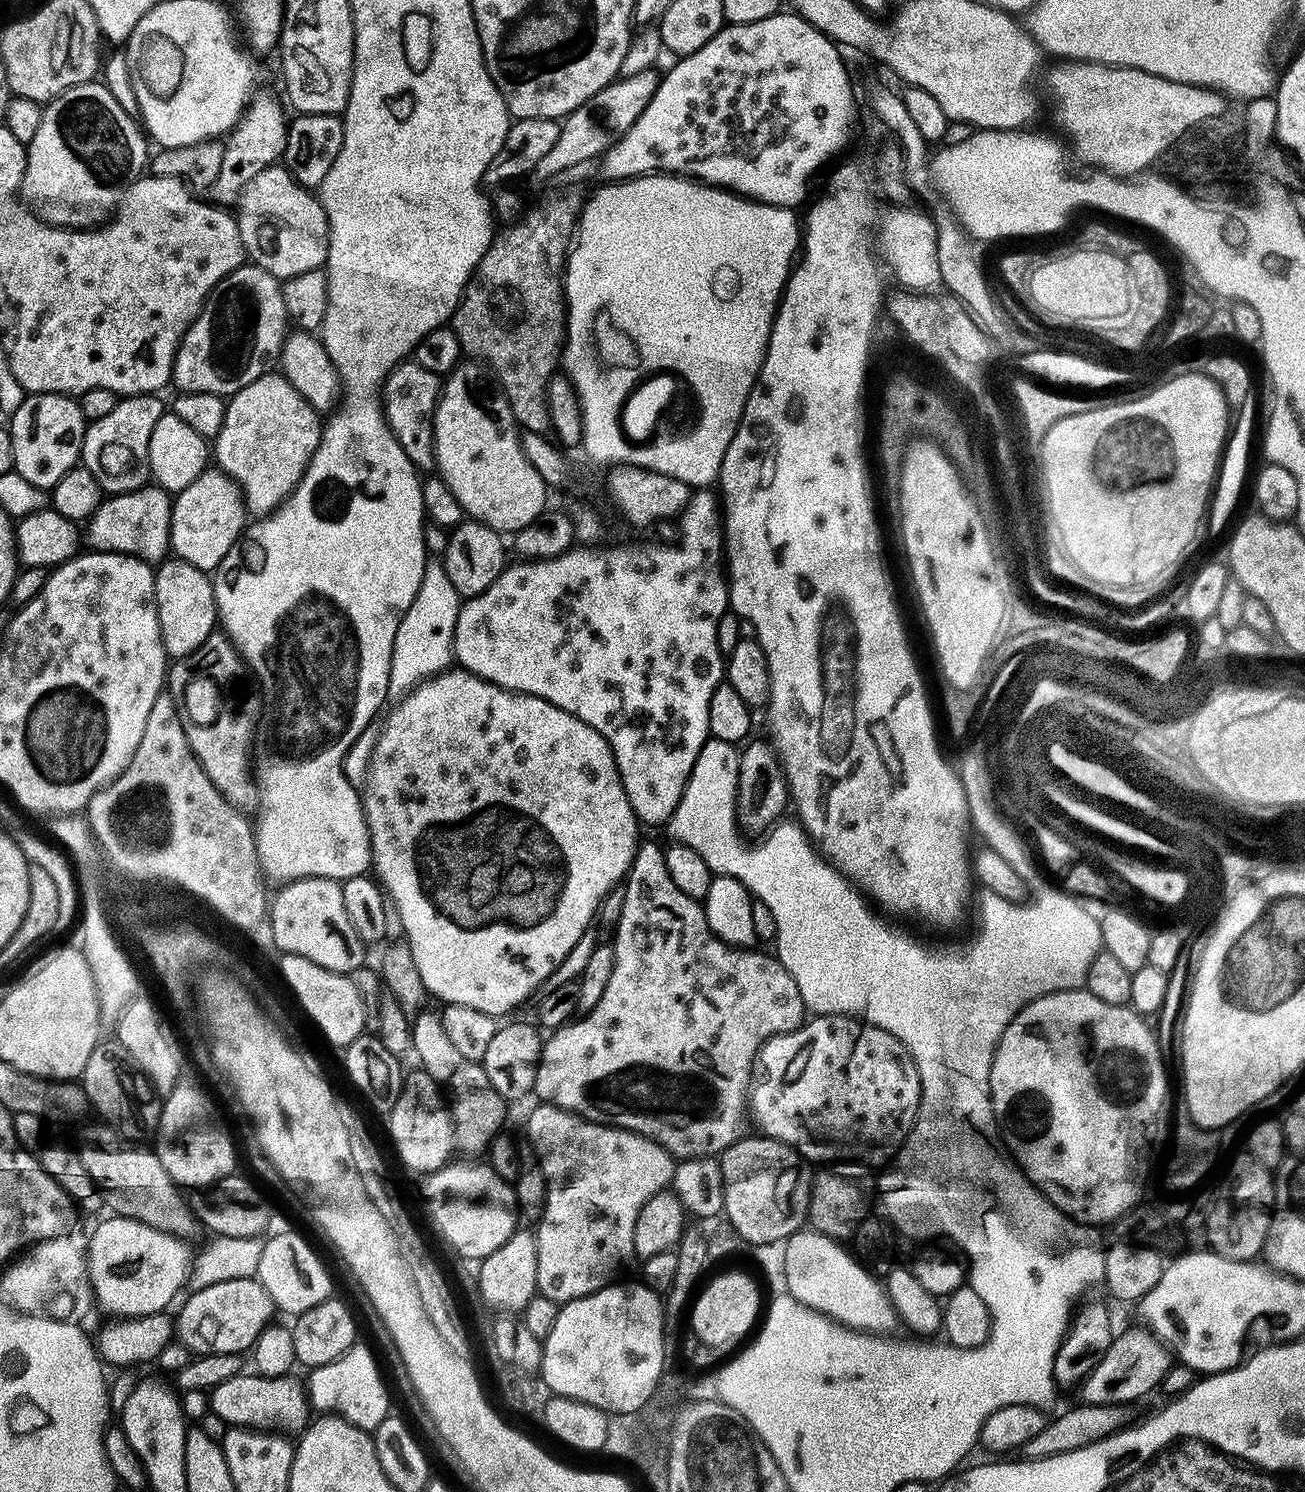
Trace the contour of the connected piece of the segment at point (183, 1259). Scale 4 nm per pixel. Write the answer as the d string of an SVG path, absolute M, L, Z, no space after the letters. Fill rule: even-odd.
M109 1215L109 1220L104 1220L92 1232L92 1237L87 1237L87 1258L88 1258L88 1280L92 1286L92 1294L97 1305L101 1304L106 1311L112 1312L113 1317L116 1318L131 1318L134 1316L149 1316L151 1312L162 1312L164 1307L172 1298L187 1285L188 1272L191 1270L192 1261L194 1257L193 1250L187 1248L189 1246L183 1239L177 1236L171 1236L169 1233L164 1233L162 1230L155 1229L154 1226L144 1225L140 1221L131 1220L128 1217L117 1215Z

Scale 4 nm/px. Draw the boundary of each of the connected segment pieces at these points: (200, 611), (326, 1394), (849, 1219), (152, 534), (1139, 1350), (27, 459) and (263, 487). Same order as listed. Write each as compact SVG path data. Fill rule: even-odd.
M175 558L165 559L155 573L156 609L164 651L172 658L192 656L204 648L206 638L218 628L216 599L209 573Z
M363 1342L353 1344L350 1351L342 1354L342 1358L313 1368L307 1375L308 1403L317 1413L340 1416L365 1430L382 1423L390 1415L388 1388L380 1377L380 1368L371 1350Z
M832 1162L821 1168L824 1169L817 1171L812 1181L808 1220L815 1231L844 1242L855 1236L856 1228L868 1212L868 1195L874 1192L874 1176L872 1180L869 1169L860 1162Z
M149 482L133 492L121 492L101 499L86 521L86 544L97 552L122 552L140 560L160 562L169 555L173 497L165 488Z
M1143 1326L1128 1328L1124 1333L1113 1335L1112 1345L1106 1354L1094 1366L1094 1370L1079 1385L1080 1400L1086 1404L1131 1405L1131 1400L1140 1400L1148 1396L1164 1380L1168 1367L1174 1364L1167 1348Z
M61 392L25 395L22 406L10 418L14 442L15 472L35 488L51 490L70 469L77 467L84 445L86 421L79 403Z
M269 370L250 382L250 386L242 386L242 390L227 401L222 428L214 438L214 460L220 463L217 464L219 471L226 473L240 487L245 509L256 518L267 516L298 486L312 452L318 446L321 431L321 417L306 402L306 398L302 398L302 394L298 394L298 390L294 390L292 383L279 371Z

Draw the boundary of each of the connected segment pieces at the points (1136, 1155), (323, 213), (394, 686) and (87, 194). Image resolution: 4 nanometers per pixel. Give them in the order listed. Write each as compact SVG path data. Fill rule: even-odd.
M1069 988L1067 992L1051 992L1025 1004L1002 1034L996 1046L996 1053L992 1056L988 1092L992 1095L992 1114L1003 1147L1010 1153L1011 1159L1016 1161L1028 1181L1046 1196L1059 1212L1082 1224L1101 1226L1100 1224L1108 1224L1111 1220L1112 1223L1119 1221L1121 1216L1125 1216L1141 1203L1140 1152L1136 1149L1136 1144L1143 1142L1144 1131L1147 1130L1148 1123L1159 1114L1160 1107L1164 1104L1164 1095L1168 1092L1168 1076L1164 1073L1160 1044L1156 1041L1155 1034L1148 1029L1148 1024L1149 1021L1140 1013L1132 1011L1131 1007L1102 1002L1102 998L1098 998L1093 992Z
M287 167L267 168L250 186L248 202L238 211L240 237L247 259L277 278L324 268L328 258L328 213Z
M425 563L422 586L418 594L414 594L414 602L410 602L410 610L406 610L398 634L394 634L388 679L388 690L393 697L408 695L417 684L445 671L453 663L454 626L458 622L461 603L462 597L454 590L454 582L450 582L450 574L446 574L443 563Z
M103 82L74 86L47 101L43 110L38 134L26 145L26 192L36 199L35 211L61 228L88 230L103 225L124 195L133 191L132 184L139 185L149 171L149 141L141 125L118 106Z

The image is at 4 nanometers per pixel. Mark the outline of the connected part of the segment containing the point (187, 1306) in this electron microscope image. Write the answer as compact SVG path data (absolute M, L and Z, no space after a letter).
M257 1278L224 1280L218 1284L206 1286L200 1291L191 1291L185 1297L183 1308L174 1318L174 1334L177 1341L183 1343L191 1353L198 1356L216 1353L244 1354L256 1344L262 1330L275 1319L274 1314L276 1315L277 1310L276 1303L273 1302L270 1294L266 1293L265 1287Z

